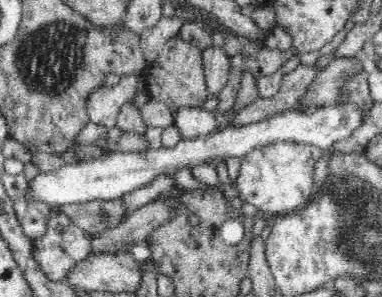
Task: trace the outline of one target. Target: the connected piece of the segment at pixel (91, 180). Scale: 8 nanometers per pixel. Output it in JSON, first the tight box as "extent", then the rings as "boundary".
{"extent":[22,105,360,207],"boundary":[[[356,105],[319,106],[310,112],[287,110],[272,115],[266,120],[221,128],[216,132],[192,140],[182,139],[171,149],[161,146],[155,150],[148,149],[138,153],[113,153],[109,157],[97,158],[94,161],[63,165],[51,173],[35,173],[33,179],[27,180],[22,199],[46,203],[52,207],[95,200],[118,199],[123,194],[148,184],[159,174],[167,175],[187,167],[193,169],[197,165],[215,165],[223,159],[241,159],[256,147],[273,142],[311,144],[324,151],[330,148],[333,143],[351,135],[360,123],[360,113],[358,113]]]}

